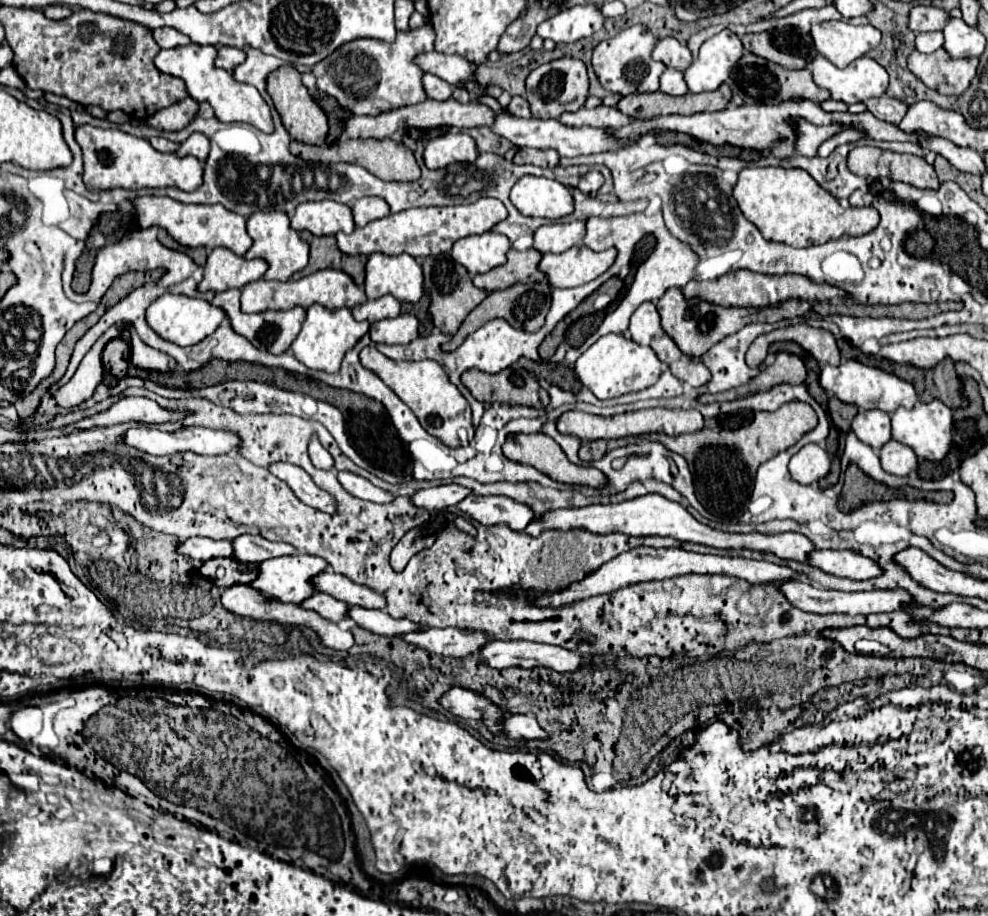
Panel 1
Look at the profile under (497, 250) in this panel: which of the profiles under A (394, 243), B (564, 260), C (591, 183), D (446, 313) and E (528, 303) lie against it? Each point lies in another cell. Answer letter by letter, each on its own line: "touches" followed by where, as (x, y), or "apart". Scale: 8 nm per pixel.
A: touches (467, 235)
B: apart
C: apart
D: touches (461, 264)
E: apart

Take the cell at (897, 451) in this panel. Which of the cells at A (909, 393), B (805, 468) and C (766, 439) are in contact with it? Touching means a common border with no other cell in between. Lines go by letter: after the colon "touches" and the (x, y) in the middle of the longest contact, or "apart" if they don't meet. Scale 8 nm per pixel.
A: apart
B: apart
C: apart

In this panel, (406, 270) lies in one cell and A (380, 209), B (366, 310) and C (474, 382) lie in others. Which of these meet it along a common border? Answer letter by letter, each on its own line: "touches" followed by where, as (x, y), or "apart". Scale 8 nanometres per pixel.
A: apart
B: touches (385, 295)
C: apart

